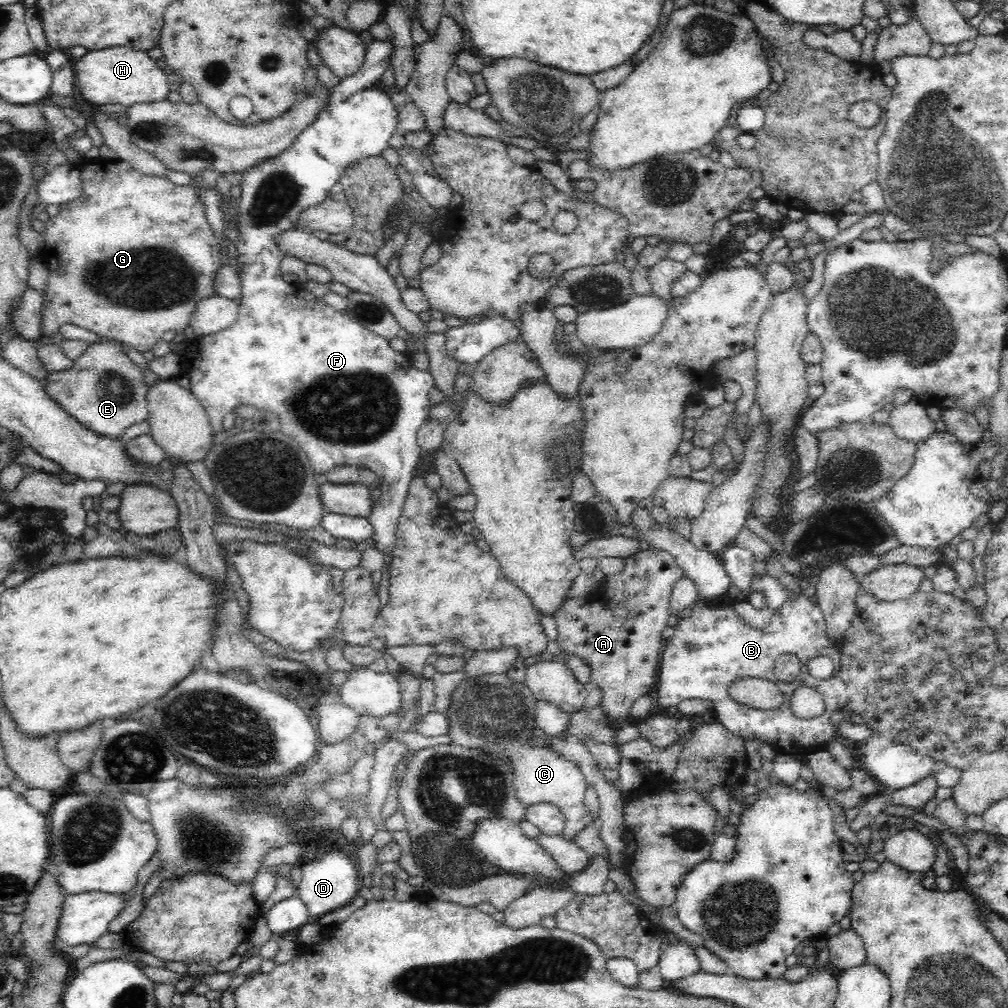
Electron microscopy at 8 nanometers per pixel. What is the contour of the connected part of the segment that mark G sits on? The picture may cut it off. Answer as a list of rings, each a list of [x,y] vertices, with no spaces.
[[[85,156],[74,165],[76,171],[80,173],[81,194],[72,202],[61,204],[60,212],[50,217],[44,223],[42,238],[44,247],[40,250],[39,259],[46,266],[49,276],[45,290],[40,291],[43,294],[43,308],[40,318],[40,336],[42,341],[47,341],[65,324],[74,324],[80,328],[86,328],[104,339],[110,338],[117,342],[126,344],[139,353],[145,353],[152,350],[156,343],[162,339],[162,334],[168,330],[181,332],[189,326],[189,320],[194,312],[195,306],[200,300],[215,295],[213,290],[212,278],[214,272],[221,266],[219,257],[221,256],[219,241],[215,238],[212,228],[208,223],[207,212],[204,203],[200,200],[197,189],[190,185],[176,185],[166,177],[148,176],[143,172],[136,170],[130,162],[122,160],[88,160]]]

